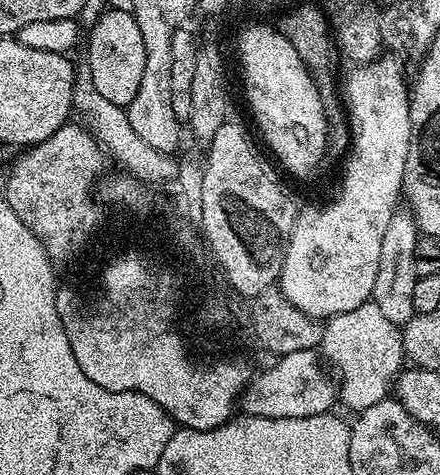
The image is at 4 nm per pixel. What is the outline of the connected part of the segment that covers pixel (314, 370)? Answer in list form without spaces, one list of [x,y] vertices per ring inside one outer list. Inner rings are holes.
[[[316,350],[284,353],[276,361],[279,361],[276,365],[269,366],[264,373],[256,372],[248,381],[241,398],[241,409],[246,416],[293,419],[305,415],[330,413],[336,408],[336,378],[321,364],[320,354]]]

